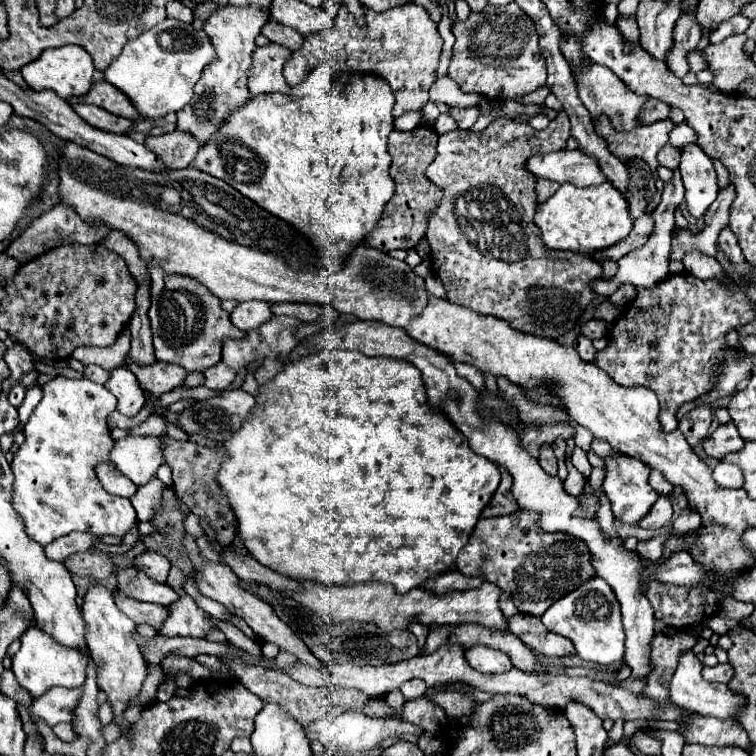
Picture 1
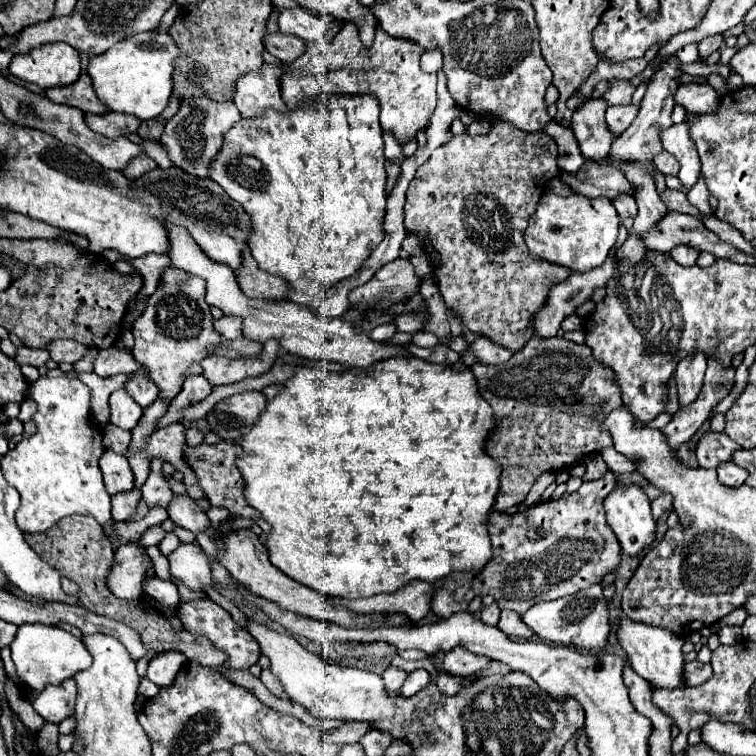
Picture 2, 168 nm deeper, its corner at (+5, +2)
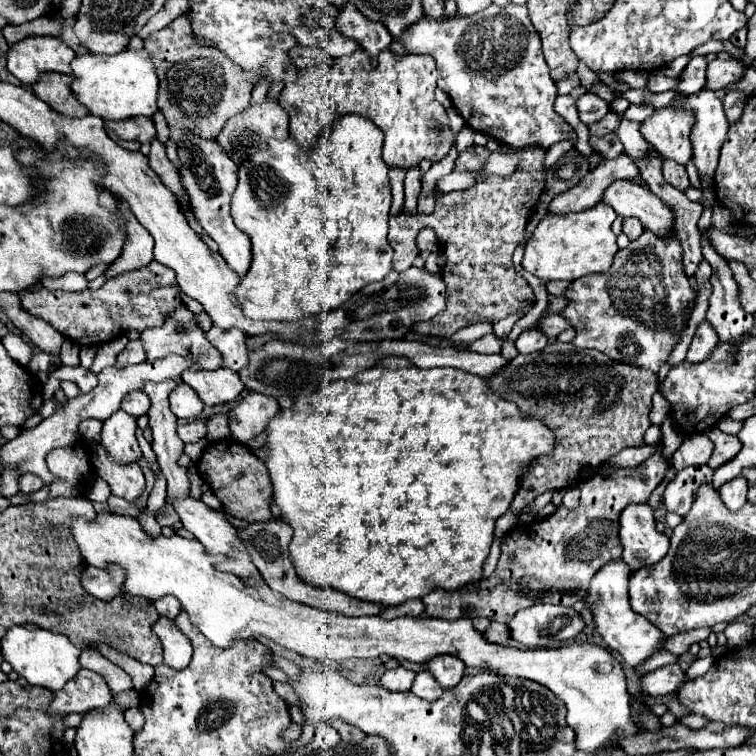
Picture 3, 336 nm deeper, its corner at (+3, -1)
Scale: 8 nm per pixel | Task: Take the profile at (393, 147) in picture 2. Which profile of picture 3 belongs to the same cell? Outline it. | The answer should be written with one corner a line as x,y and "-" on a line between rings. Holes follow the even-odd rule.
389,168
389,180
391,180
391,190
393,190
393,204
391,204
391,216
399,214
403,210
403,178
405,170
401,168

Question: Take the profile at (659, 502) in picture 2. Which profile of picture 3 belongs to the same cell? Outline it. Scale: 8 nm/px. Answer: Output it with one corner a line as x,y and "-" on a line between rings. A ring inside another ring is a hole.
707,464
705,466
689,466
689,468
681,470
665,488
665,496
663,496
665,508
685,516
695,500
699,486
709,484
711,476
713,476
713,470

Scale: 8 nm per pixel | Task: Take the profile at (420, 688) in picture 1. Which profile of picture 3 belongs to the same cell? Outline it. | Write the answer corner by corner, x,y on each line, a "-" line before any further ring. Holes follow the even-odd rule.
419,672
411,690
425,700
435,700
443,694
443,688
439,686
439,682
435,682
435,678
429,672

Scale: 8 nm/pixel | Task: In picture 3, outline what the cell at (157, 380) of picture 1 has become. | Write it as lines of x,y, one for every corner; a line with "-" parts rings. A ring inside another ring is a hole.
143,392
127,394
127,398
123,398
123,402
121,402
121,410
131,414
131,416
135,416
135,418
147,414
149,406
151,406
151,402
149,402
147,394
143,394

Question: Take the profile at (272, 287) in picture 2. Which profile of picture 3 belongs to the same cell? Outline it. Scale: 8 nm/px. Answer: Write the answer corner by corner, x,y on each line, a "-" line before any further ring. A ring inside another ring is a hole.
191,134
179,146
179,158
183,162
183,166
181,166
183,186
185,186
187,194
191,196
191,206
195,210
195,216
199,218
199,224
219,244
219,254
225,258
225,262
239,276
245,276
251,266
251,242
235,226
235,222
231,218
231,196
237,186
235,162
221,150
221,146
215,140
203,140
203,138
197,138
195,134

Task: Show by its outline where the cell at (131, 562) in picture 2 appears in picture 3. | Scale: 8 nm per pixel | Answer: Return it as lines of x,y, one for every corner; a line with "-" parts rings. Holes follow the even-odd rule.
87,566
81,572
83,590
87,590
87,594
99,600
111,600
115,594
121,594
123,592
121,584
123,584
123,572
117,566
111,566
111,570
99,570

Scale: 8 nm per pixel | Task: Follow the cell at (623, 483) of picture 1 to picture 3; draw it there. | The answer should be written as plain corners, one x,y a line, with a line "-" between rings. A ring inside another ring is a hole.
647,504
627,506
619,524
623,560
631,566
631,570
639,570
663,560
669,550
669,538
655,530
653,510

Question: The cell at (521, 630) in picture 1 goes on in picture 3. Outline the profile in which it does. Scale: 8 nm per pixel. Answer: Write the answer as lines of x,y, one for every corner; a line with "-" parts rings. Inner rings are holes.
491,622
489,628
483,632
483,638
487,642
493,642
493,644
499,644
499,646
505,646
509,640
511,640
511,634
507,630
505,624
499,624
499,622

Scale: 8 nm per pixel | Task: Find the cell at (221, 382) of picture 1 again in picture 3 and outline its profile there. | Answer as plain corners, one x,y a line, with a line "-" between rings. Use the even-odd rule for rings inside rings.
179,384
171,392
171,412
177,418
195,418
203,410
203,402
187,384

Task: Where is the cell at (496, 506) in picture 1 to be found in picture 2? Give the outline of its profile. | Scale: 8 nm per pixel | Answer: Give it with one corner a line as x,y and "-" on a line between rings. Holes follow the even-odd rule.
533,337
519,353
515,353
503,365
483,365
475,363
471,367
479,393
495,411
495,427
487,437
485,451
501,465
501,487
495,497
495,511
505,511
517,507
527,497
531,483
543,471
559,471
573,465
577,459
585,459
589,453
609,447
611,435
599,429
601,419
611,411
609,401
605,401
605,367
591,357
587,345
571,343
563,337
-
515,465
523,465
521,471

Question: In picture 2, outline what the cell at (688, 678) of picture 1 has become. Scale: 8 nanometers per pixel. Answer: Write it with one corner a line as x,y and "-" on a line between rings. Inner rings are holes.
625,615
621,617
621,627
617,629
619,635
619,643
621,647
627,651
627,659
629,665
633,667
633,671
637,671
637,675
641,675
643,679
647,679
653,687
657,689
681,689
687,687
685,679
683,679
683,639
673,635
671,631
663,629
663,627
653,627
653,625
645,625
645,623
635,623
631,619
627,619

